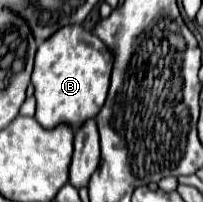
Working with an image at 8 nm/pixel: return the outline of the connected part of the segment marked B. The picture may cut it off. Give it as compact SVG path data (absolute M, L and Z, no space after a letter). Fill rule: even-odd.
M80 25L62 27L36 51L32 71L32 85L36 89L34 119L46 129L54 129L60 123L66 123L76 131L88 119L94 119L102 109L110 85L110 71L112 53L98 37L84 31Z

